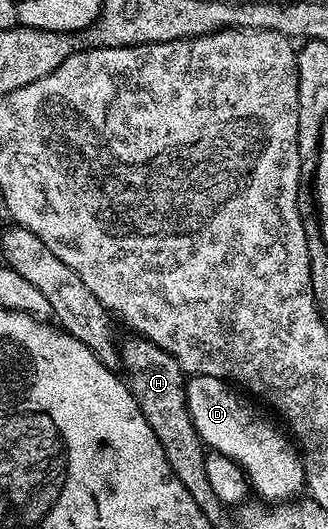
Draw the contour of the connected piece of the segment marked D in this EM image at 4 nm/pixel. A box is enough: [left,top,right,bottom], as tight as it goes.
[184,375,305,505]

